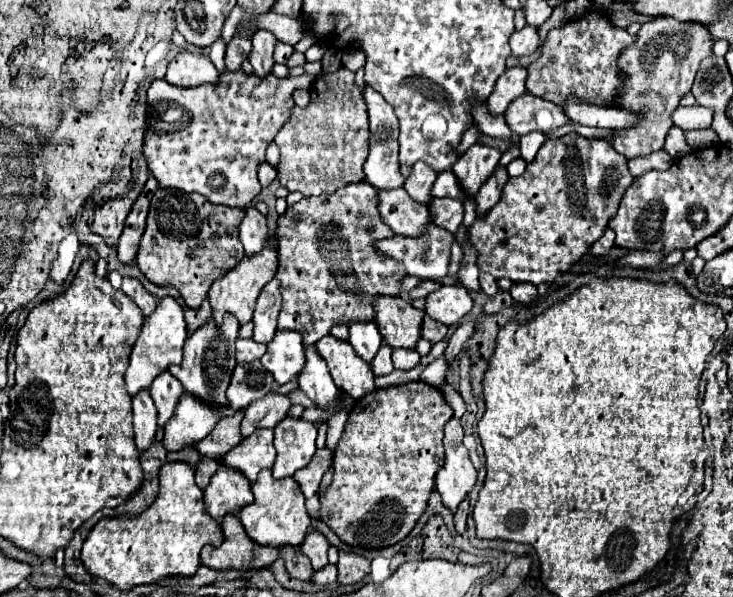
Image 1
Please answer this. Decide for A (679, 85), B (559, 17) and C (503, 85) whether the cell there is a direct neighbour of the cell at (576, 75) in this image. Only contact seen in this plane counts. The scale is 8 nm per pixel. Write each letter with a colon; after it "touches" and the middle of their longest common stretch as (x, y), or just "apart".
A: touches (620, 68)
B: touches (553, 29)
C: touches (526, 79)

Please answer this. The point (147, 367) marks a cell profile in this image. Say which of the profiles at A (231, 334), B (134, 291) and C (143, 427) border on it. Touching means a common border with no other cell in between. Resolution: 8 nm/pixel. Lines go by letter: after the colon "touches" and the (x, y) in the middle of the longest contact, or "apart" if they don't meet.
A: touches (182, 353)
B: touches (154, 309)
C: touches (139, 391)

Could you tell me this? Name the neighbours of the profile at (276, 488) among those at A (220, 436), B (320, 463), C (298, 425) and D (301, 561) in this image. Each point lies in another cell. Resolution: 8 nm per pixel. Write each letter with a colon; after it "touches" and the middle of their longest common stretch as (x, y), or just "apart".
A: apart
B: touches (299, 486)
C: touches (279, 478)
D: touches (290, 544)

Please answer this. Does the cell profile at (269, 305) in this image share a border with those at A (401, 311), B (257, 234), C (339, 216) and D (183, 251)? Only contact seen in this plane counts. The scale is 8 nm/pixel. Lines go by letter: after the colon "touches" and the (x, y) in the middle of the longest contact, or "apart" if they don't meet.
A: apart
B: apart
C: touches (281, 302)
D: apart

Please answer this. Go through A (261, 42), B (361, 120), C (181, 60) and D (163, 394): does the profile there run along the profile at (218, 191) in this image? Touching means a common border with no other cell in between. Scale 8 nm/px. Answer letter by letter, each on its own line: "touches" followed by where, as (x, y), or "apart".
A: touches (260, 75)
B: touches (284, 123)
C: touches (193, 86)
D: apart

